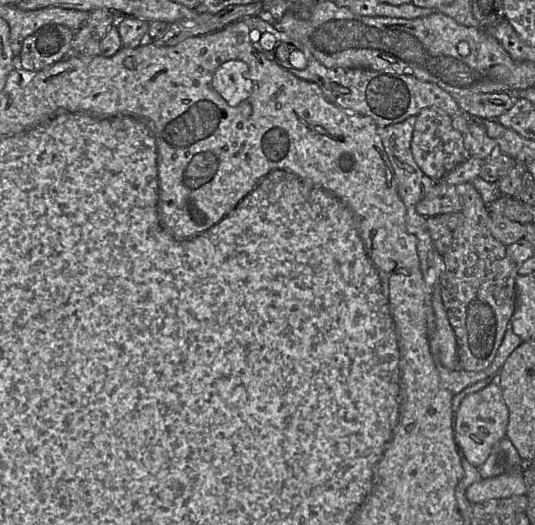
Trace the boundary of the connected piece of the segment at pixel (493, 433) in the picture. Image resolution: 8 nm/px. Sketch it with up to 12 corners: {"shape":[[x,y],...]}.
{"shape":[[492,381],[455,413],[455,441],[473,466],[507,437],[509,410]]}

